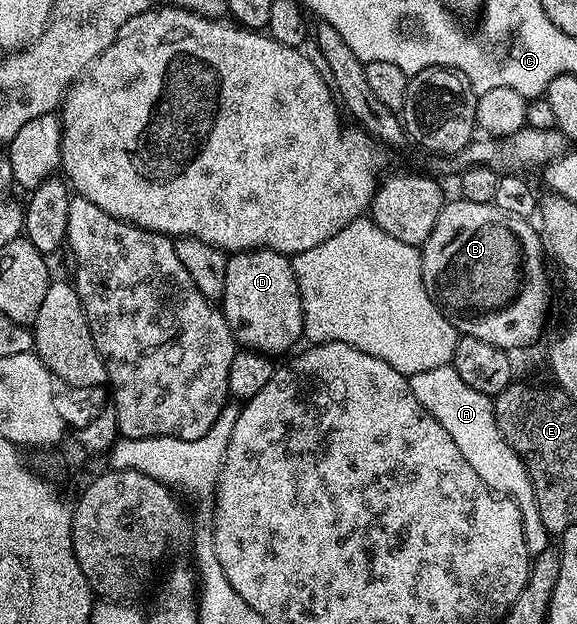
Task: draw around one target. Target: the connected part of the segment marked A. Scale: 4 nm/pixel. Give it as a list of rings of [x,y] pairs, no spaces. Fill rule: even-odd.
[[[450,365],[439,369],[427,369],[427,373],[412,373],[408,376],[411,393],[417,400],[451,433],[451,441],[455,441],[459,453],[467,457],[471,469],[479,473],[479,481],[486,483],[494,493],[509,499],[519,509],[523,517],[523,537],[527,541],[530,556],[543,553],[543,549],[551,546],[549,530],[543,525],[543,517],[539,517],[539,505],[535,501],[535,489],[531,485],[531,477],[523,465],[523,461],[507,445],[503,433],[497,424],[493,412],[493,399],[483,393],[471,389],[471,385],[463,382],[463,377],[455,373]]]

